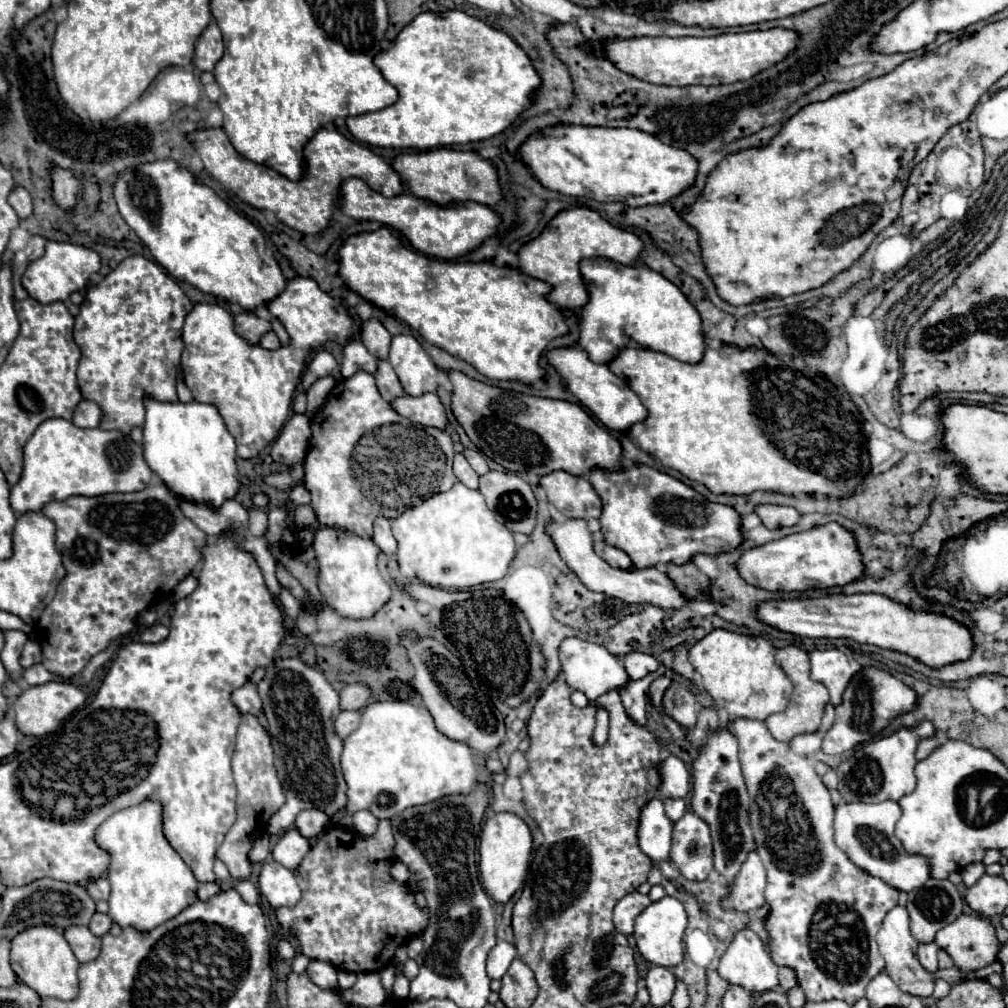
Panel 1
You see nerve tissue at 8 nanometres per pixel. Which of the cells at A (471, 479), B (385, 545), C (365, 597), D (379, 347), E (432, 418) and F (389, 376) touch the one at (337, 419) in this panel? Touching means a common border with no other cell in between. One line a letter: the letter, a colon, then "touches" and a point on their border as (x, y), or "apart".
A: touches (452, 467)
B: touches (374, 521)
C: touches (347, 531)
D: apart
E: touches (412, 421)
F: touches (378, 389)

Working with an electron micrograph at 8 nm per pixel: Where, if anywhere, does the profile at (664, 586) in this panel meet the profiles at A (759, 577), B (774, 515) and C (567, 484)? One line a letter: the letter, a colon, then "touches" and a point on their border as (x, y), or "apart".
A: apart
B: apart
C: touches (577, 518)

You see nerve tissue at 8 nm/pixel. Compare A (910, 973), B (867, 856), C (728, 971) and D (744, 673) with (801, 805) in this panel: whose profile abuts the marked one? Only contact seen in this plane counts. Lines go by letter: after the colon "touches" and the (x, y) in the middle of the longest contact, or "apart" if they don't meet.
A: touches (877, 932)
B: touches (853, 862)
C: touches (774, 960)
D: touches (747, 718)

